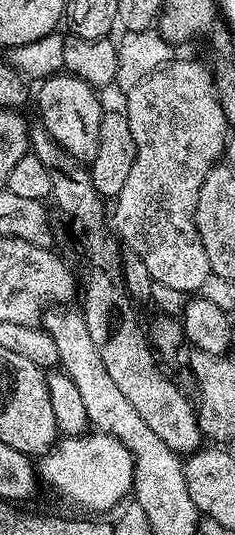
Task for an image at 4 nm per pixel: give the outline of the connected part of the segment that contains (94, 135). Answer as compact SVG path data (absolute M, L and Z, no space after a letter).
M60 74L48 76L38 85L39 116L43 119L42 131L57 141L73 158L90 166L97 158L97 141L101 139L101 118L105 105L99 101L100 93L81 78Z

